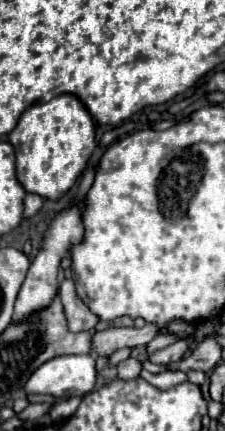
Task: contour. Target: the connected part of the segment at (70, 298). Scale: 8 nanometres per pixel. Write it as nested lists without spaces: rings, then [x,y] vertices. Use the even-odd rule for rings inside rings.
[[[66,278],[60,284],[58,294],[60,294],[60,302],[64,306],[64,314],[66,314],[70,332],[86,332],[96,326],[96,322],[98,322],[96,316],[92,316],[92,312],[86,308],[86,304],[76,296],[72,280]]]

